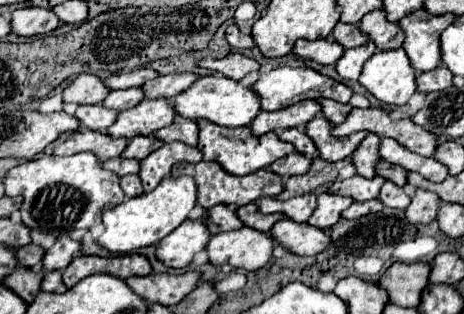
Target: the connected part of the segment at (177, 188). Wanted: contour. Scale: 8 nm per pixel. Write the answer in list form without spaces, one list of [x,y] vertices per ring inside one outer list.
[[[167,175],[157,185],[157,189],[153,189],[151,193],[143,193],[139,197],[133,197],[133,199],[119,203],[117,207],[107,209],[103,213],[105,233],[97,239],[97,243],[103,245],[105,249],[109,249],[111,253],[117,253],[117,255],[133,253],[135,249],[155,245],[189,217],[195,203],[197,203],[195,179],[193,177],[171,177],[171,175]]]

